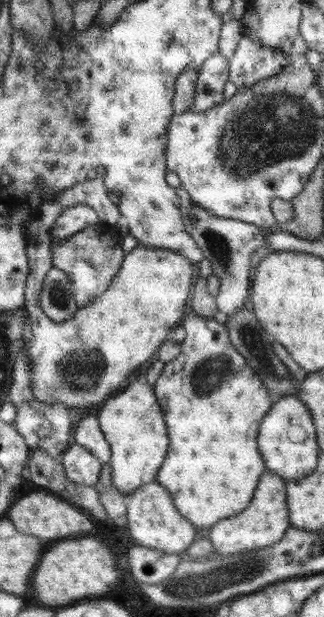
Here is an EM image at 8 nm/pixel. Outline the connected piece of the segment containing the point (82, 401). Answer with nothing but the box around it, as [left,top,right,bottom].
[24,178,193,411]

